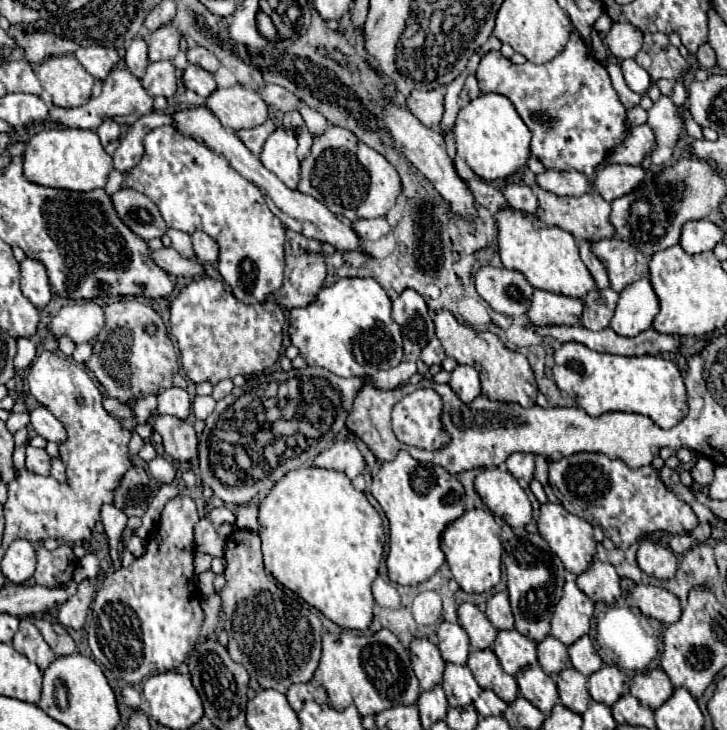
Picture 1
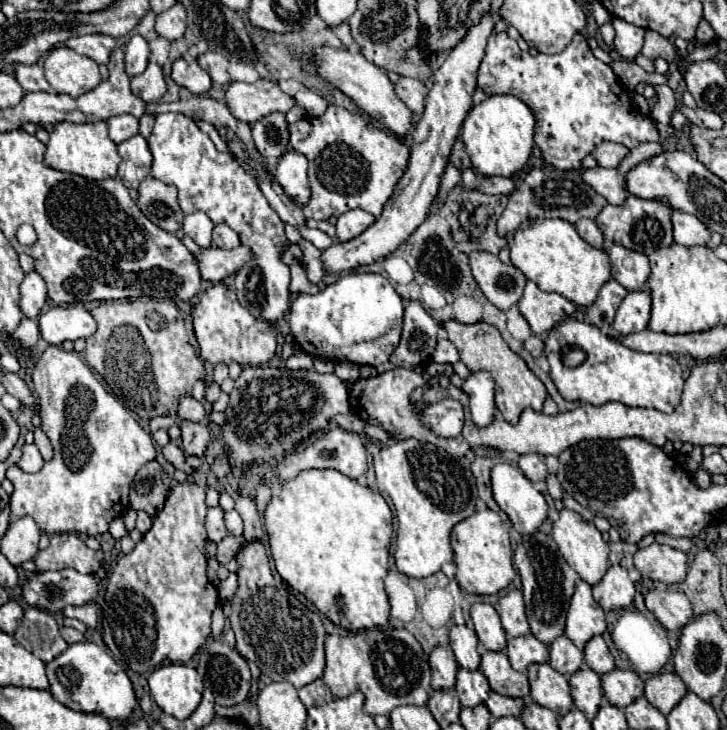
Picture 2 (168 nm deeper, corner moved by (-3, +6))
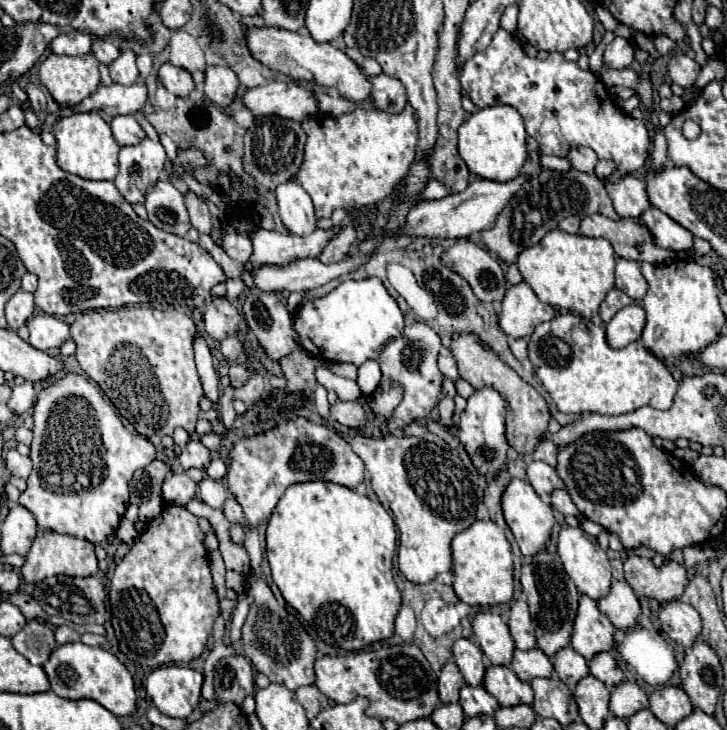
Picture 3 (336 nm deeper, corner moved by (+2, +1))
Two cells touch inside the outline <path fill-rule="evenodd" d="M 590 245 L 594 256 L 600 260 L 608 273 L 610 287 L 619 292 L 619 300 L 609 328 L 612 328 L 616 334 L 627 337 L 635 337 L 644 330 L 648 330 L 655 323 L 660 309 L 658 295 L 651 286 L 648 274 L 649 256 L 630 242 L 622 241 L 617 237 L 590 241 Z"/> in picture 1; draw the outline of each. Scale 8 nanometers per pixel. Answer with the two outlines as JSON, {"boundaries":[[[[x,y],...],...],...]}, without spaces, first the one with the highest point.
{"boundaries":[[[[615,237],[590,241],[590,245],[608,273],[610,287],[616,292],[649,273],[649,256],[630,242]]],[[[647,274],[619,292],[619,300],[609,328],[612,328],[620,336],[635,337],[637,334],[644,332],[644,330],[648,330],[655,323],[659,309],[660,301],[658,301],[658,295],[654,292],[650,276]]]]}

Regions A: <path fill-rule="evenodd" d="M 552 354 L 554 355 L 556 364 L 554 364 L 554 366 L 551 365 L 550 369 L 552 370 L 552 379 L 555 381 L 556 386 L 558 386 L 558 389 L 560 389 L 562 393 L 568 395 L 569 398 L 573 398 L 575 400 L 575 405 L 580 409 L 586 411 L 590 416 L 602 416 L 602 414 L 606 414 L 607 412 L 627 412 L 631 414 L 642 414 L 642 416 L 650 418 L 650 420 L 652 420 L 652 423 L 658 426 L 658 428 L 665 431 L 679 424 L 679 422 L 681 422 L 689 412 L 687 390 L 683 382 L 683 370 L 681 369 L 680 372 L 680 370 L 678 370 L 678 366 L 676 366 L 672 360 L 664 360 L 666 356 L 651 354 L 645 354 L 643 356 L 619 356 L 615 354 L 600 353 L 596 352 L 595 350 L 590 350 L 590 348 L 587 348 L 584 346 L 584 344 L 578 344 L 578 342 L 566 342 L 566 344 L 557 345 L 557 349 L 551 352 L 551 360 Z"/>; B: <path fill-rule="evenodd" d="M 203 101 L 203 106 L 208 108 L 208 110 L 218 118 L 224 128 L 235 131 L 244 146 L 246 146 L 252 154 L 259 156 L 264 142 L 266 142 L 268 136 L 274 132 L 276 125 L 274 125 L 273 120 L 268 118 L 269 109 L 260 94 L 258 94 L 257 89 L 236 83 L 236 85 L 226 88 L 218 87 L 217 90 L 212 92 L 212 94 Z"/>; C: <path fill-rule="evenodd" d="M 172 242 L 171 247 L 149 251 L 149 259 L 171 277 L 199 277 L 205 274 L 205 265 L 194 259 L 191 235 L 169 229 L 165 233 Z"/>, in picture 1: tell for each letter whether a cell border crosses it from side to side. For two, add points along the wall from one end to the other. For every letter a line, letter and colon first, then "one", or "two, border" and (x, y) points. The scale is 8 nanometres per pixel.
A: one
B: two, border (267, 117), (261, 124), (239, 129), (236, 132)
C: two, border (171, 247), (183, 257), (193, 258)

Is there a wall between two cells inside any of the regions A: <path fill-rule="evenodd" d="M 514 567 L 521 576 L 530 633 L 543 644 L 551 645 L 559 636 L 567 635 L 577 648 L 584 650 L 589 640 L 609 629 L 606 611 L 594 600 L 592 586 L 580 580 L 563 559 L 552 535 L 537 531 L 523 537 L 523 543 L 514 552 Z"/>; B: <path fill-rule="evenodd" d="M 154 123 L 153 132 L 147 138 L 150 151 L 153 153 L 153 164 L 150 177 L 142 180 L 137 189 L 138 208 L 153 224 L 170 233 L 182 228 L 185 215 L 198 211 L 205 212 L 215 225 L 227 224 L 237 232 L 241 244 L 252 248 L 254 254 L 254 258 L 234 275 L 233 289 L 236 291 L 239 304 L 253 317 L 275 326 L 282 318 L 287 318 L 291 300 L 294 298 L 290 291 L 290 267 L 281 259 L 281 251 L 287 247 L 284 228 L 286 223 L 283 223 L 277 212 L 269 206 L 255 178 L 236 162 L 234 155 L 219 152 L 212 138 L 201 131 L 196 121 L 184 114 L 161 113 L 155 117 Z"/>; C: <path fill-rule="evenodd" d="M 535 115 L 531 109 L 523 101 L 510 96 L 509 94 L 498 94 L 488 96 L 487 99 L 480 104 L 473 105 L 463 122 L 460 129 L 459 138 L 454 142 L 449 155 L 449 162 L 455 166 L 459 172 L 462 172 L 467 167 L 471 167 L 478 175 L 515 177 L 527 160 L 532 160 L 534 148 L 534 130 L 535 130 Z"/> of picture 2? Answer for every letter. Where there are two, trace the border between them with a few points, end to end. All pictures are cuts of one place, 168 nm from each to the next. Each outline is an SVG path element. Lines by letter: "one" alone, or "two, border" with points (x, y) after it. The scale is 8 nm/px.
A: two, border (580, 580), (574, 586), (567, 606), (564, 634)
B: two, border (150, 177), (156, 177), (173, 185), (177, 191), (177, 203), (186, 214)
C: two, border (459, 138), (464, 144), (470, 165)

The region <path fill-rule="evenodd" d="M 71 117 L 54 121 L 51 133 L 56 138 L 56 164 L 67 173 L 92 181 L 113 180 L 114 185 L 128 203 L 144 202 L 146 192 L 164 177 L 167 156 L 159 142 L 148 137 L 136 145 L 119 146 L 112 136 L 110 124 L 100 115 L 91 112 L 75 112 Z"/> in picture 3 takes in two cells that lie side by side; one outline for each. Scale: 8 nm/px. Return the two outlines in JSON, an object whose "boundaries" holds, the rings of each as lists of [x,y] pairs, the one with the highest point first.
{"boundaries":[[[[75,112],[71,117],[54,121],[51,133],[56,138],[56,164],[67,173],[92,181],[113,180],[119,170],[121,146],[114,140],[110,124],[100,115],[91,112]]],[[[148,137],[136,145],[121,146],[114,185],[128,203],[144,202],[146,192],[164,177],[165,148]]]]}

